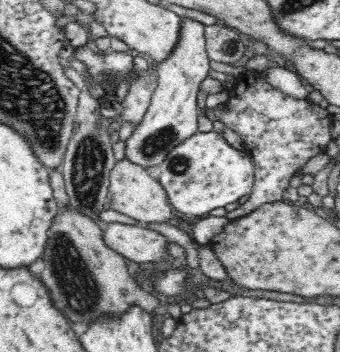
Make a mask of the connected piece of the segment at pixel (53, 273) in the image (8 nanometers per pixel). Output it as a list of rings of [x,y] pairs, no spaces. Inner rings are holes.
[[[67,206],[65,210],[59,210],[59,215],[56,216],[49,234],[49,242],[45,246],[43,260],[43,286],[49,290],[53,306],[69,322],[90,326],[93,322],[101,321],[101,318],[104,318],[105,321],[115,321],[135,306],[151,313],[159,304],[156,294],[151,295],[143,290],[135,276],[129,272],[127,257],[107,246],[101,227],[88,216],[76,214],[70,206]]]

